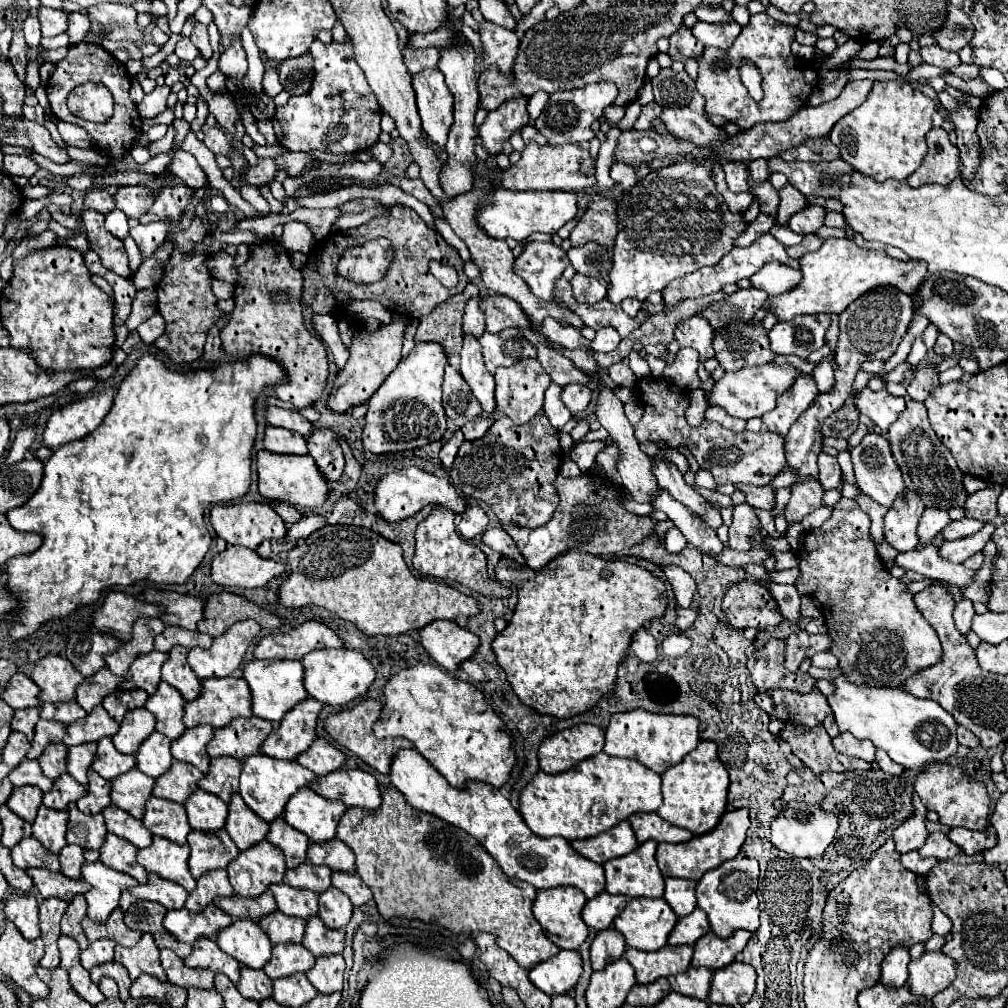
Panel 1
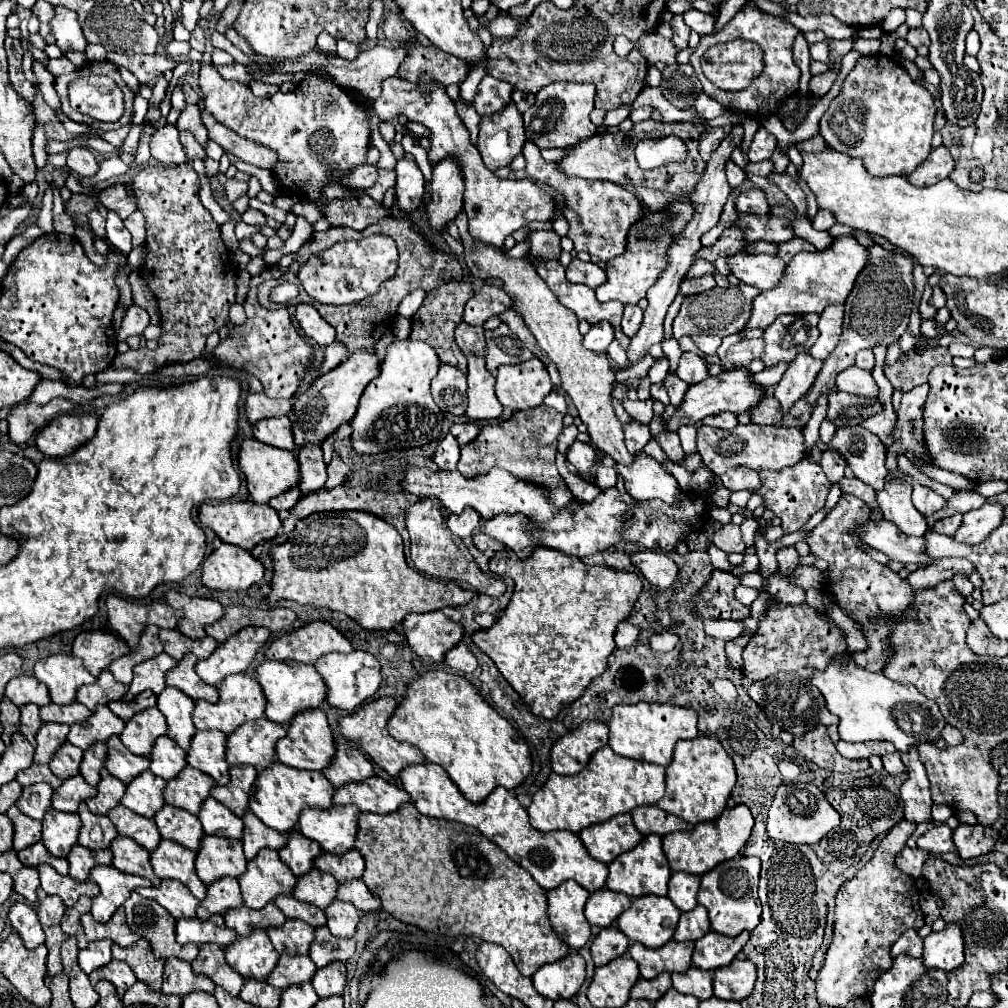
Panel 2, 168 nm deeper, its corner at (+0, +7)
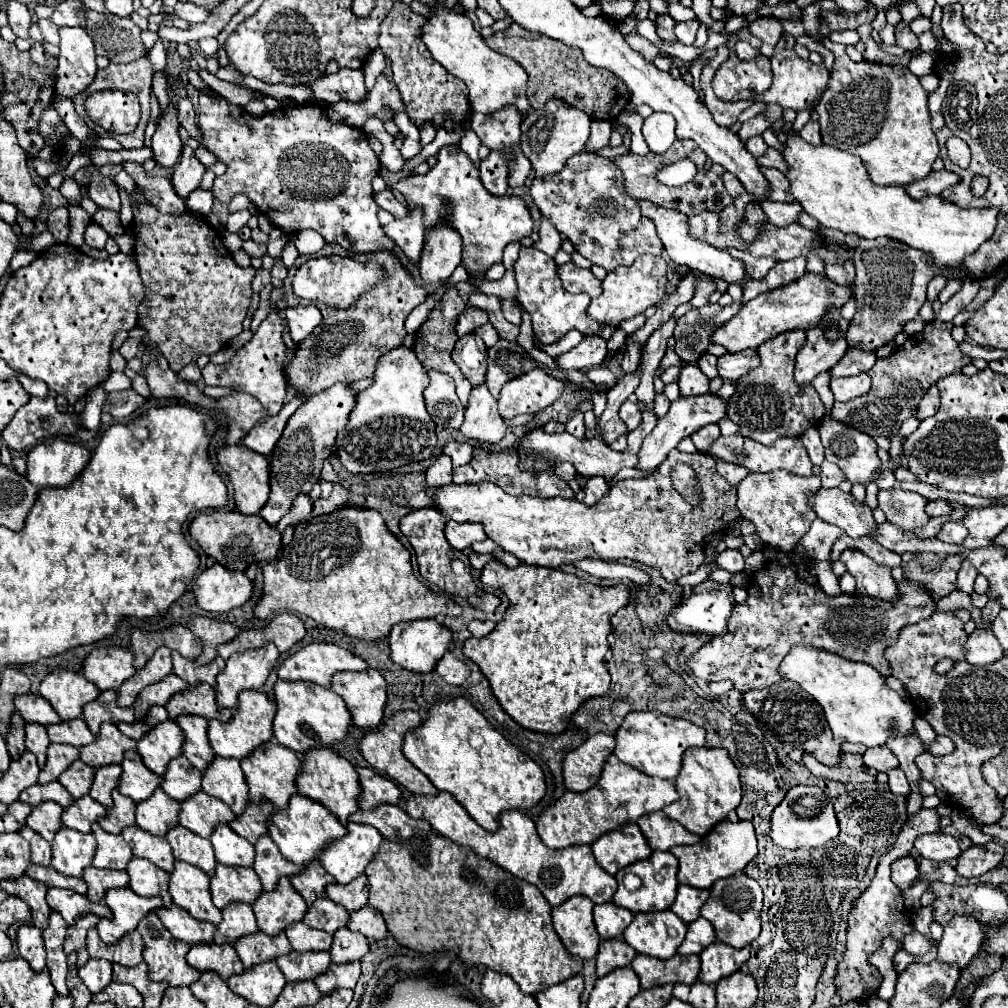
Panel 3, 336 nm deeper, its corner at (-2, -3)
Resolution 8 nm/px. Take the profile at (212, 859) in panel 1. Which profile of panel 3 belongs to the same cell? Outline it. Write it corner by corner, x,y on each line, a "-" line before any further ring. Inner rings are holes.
216,864
216,872
210,876
210,894
216,908
224,908
230,902
252,904
262,890
262,884
252,868
228,868

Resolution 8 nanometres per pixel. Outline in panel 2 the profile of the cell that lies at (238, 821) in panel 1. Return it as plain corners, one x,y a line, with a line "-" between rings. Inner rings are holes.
246,814
244,820
244,854
248,860
254,860
256,854
262,848
272,848
272,850
280,850
286,846
286,836
278,834
276,830
270,830
264,822
258,822
258,818
254,818
254,814

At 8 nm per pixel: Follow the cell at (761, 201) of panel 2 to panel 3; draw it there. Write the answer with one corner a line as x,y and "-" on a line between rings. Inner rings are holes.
764,200
764,204
760,204
760,208
764,210
768,222
774,224
774,226
788,226
788,224
796,222
798,214
802,212
802,206
798,202
792,202
792,204
784,202
784,204
780,204
780,202

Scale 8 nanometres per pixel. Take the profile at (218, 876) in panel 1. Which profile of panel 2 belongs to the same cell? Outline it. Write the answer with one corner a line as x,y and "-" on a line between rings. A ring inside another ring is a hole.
226,878
226,882
214,882
214,886
208,886
206,900
198,906
198,918
208,920
214,914
224,914
230,908
240,908
244,904
240,886
232,878

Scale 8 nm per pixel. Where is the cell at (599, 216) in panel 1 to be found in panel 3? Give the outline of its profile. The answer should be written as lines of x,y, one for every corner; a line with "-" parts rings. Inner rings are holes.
576,154
560,172
534,178
530,196
544,214
592,264
604,270
630,266
642,254
662,254
662,244
652,220
640,214
640,204
622,192
622,172
612,160
596,154

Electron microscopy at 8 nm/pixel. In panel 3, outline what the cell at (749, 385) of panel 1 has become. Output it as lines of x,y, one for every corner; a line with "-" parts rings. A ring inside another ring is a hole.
704,394
704,396
688,396
688,398
678,398
676,402
672,402
668,414
664,418
658,418
656,428
652,430
652,434
644,440
642,448
640,448
640,462
638,468
642,470
654,470
660,466
660,462
666,460
668,452
674,450
678,446
680,440
684,440
686,436
692,436
694,432
698,432
698,428
704,428
712,422
720,422
720,420
728,420
728,402
724,398
720,398
718,394

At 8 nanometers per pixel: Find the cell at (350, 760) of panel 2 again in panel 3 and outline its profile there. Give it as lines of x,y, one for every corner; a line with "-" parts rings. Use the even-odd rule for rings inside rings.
356,766
358,778
360,778
360,796
358,796
358,806
362,810
366,808
376,808
384,802
398,804
400,798
400,788
388,780
386,776
380,776
372,768
360,768

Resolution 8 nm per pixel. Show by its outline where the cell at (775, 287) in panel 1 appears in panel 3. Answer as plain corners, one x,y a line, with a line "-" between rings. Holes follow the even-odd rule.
642,200
640,202
640,210
644,216
648,216
654,226
656,226
656,232
658,232
658,238
662,240
668,256
676,262
676,264
684,264
688,268
696,268
704,274
710,274
710,276
716,276
716,278
722,278
726,280
728,284
736,284
736,286
742,286
744,280
748,280
748,272
744,272
744,264
740,264
740,260
736,260
734,256
730,256
726,250
718,250
710,244
704,244
700,240
694,240
688,236
688,224
686,224
686,216
682,212
674,212
674,210
668,210
668,208
660,208
652,202
646,202

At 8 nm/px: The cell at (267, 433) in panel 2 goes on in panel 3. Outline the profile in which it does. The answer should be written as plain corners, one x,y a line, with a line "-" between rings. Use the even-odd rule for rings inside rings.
284,408
280,414
272,416
272,420
266,420
266,422
258,424
256,428
252,428
252,430
244,436
242,444
248,446
250,450
258,452
258,454
270,456
270,454
272,454
272,448
276,446
276,442
278,442
280,436
282,436
282,430
284,430
284,426
286,426
286,420
288,420
288,416
286,416
286,408

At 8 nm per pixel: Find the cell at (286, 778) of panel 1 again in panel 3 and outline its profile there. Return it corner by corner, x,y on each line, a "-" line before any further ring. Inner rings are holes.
296,794
292,796
284,812
272,814
272,820
268,820
268,834
288,860
304,868
306,864
316,860
318,852
324,846
328,846
336,838
342,838
346,834
346,826
340,824
340,820
336,820
336,816
332,816
332,812
324,808
324,804
316,804
316,800
308,800
308,796

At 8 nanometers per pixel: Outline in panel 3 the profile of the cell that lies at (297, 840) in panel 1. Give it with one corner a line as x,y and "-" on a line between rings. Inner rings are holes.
316,860
316,864
308,864
308,868
304,868
300,872
300,876
290,876
290,882
300,892
300,896
306,900
306,904
310,906
318,896
324,896
326,884
336,882
336,880
332,880
332,876

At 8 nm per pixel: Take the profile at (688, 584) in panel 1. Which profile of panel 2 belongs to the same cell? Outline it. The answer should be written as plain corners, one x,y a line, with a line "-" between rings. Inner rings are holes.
634,552
630,554
630,562
640,570
640,574
660,590
666,590
678,578
678,570
674,570
674,562
666,554
658,552

